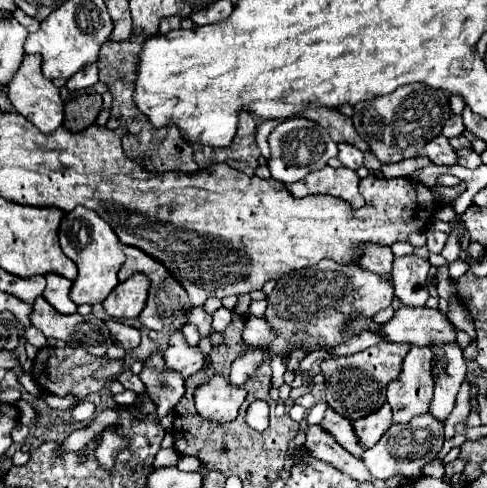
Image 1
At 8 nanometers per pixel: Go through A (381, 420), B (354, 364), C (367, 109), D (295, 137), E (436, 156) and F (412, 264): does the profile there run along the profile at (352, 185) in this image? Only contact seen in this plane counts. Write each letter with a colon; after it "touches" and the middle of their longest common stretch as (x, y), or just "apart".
A: apart
B: apart
C: apart
D: touches (306, 175)
E: apart
F: apart

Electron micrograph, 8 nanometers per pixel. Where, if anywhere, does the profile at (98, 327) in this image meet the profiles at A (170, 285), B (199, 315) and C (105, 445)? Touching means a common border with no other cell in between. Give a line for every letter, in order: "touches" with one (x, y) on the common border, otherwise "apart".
A: apart
B: apart
C: apart

